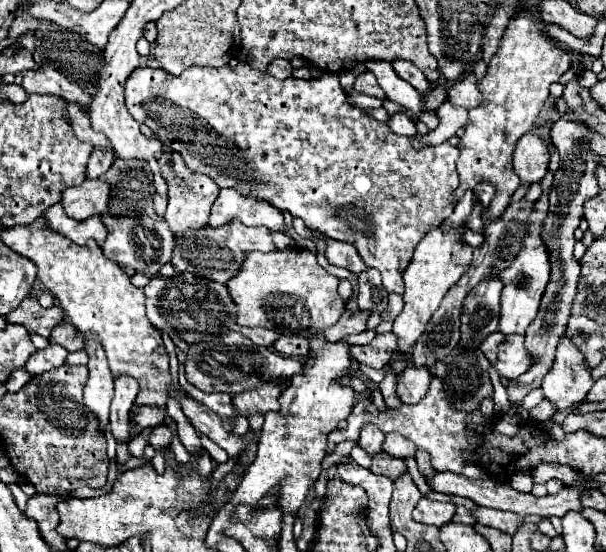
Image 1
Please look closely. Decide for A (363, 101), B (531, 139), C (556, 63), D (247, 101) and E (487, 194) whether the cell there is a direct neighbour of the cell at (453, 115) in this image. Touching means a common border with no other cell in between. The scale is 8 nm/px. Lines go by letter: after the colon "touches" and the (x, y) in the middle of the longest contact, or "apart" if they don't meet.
A: apart
B: apart
C: touches (467, 118)
D: touches (424, 146)
E: apart

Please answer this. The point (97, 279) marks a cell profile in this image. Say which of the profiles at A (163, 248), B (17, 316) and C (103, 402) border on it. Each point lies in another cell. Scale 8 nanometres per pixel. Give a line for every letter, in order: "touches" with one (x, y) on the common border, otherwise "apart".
A: touches (109, 258)
B: touches (62, 310)
C: touches (104, 351)

